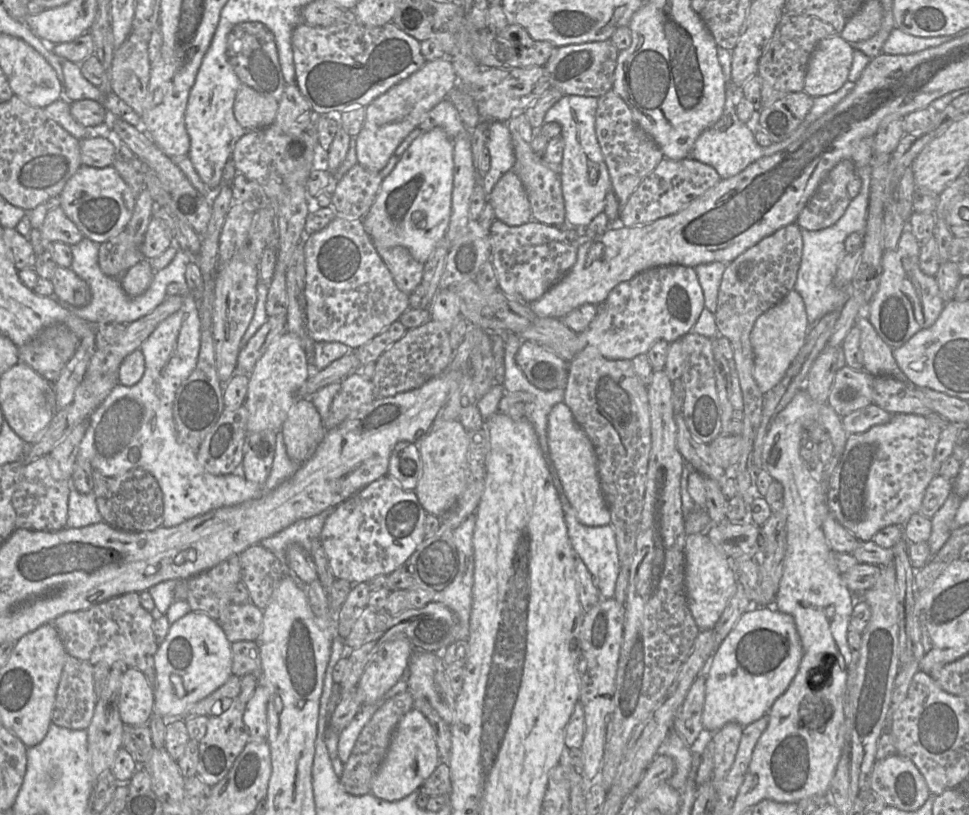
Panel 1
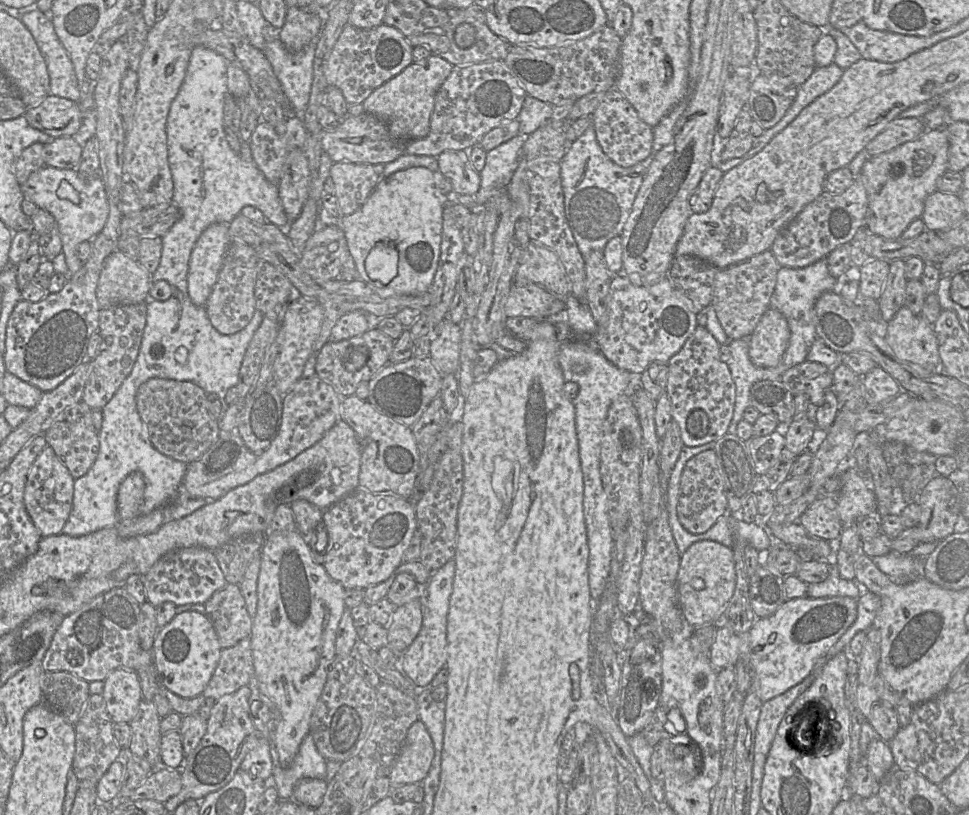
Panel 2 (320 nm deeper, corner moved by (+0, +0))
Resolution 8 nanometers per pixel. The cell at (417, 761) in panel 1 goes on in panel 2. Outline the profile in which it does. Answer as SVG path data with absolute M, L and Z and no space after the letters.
M418 719L408 729L399 756L392 768L390 783L398 787L422 783L434 758L434 745L425 724Z

